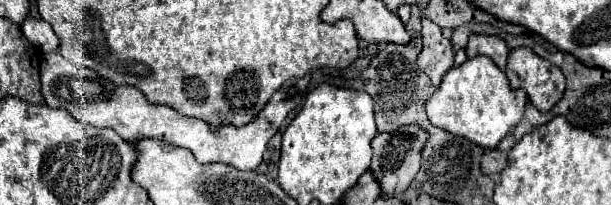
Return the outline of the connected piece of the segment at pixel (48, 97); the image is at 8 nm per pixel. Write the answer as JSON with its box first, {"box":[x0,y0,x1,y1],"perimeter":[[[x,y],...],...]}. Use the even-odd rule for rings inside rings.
{"box":[41,51,311,171],"perimeter":[[[57,51],[45,53],[41,65],[41,89],[43,89],[45,105],[67,109],[81,123],[89,123],[95,127],[109,127],[129,143],[137,143],[141,139],[161,139],[165,143],[189,149],[199,163],[225,163],[241,171],[255,171],[261,165],[269,139],[279,131],[287,113],[301,103],[309,79],[311,77],[305,75],[301,79],[293,79],[285,83],[279,91],[273,93],[265,109],[251,123],[243,127],[235,127],[235,125],[211,127],[203,119],[185,117],[169,105],[149,103],[147,97],[131,85],[111,85],[111,83],[107,85],[107,79],[101,79],[93,69],[75,67],[71,61],[65,61]],[[107,87],[109,87],[109,97],[99,97],[99,91],[107,93]]]}

